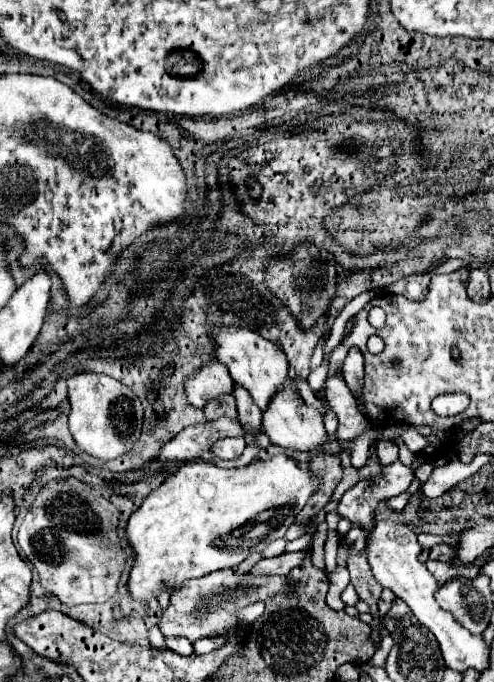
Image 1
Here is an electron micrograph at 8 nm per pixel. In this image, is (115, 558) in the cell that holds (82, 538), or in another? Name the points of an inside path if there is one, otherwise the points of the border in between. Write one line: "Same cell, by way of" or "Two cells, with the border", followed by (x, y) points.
Same cell, by way of (97, 550)

